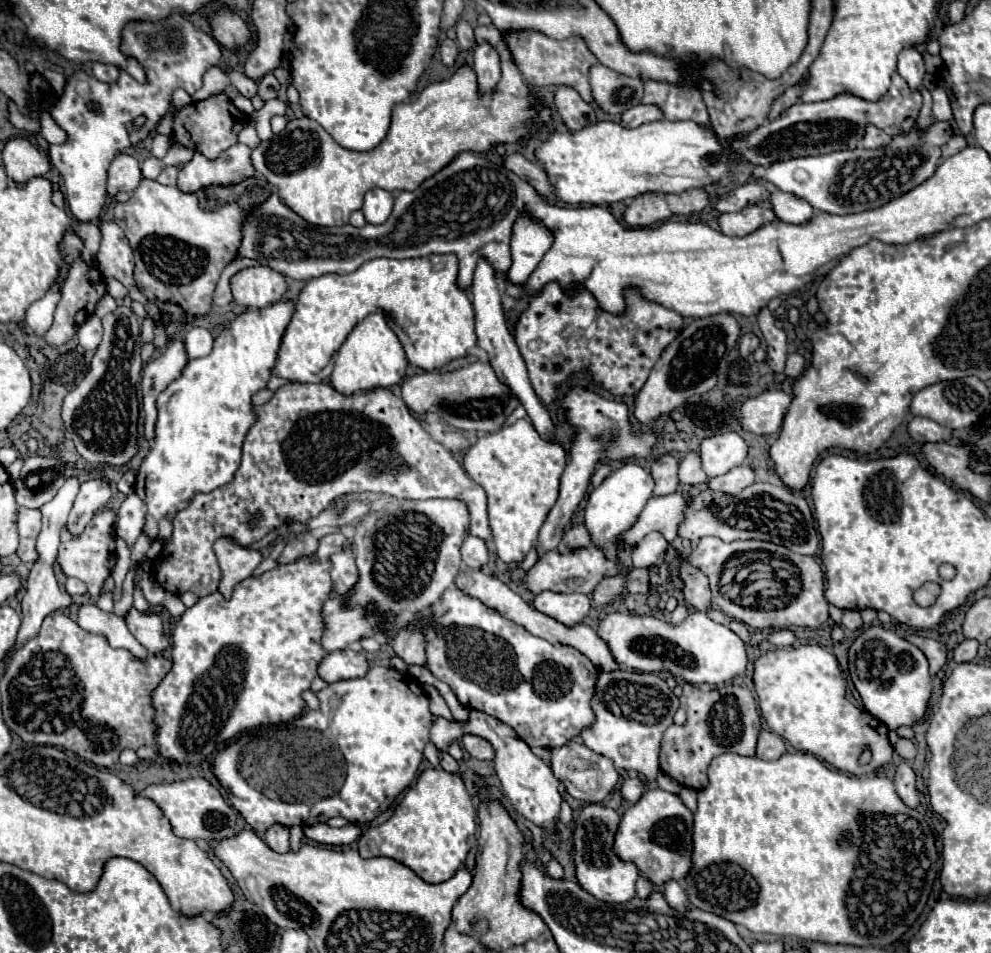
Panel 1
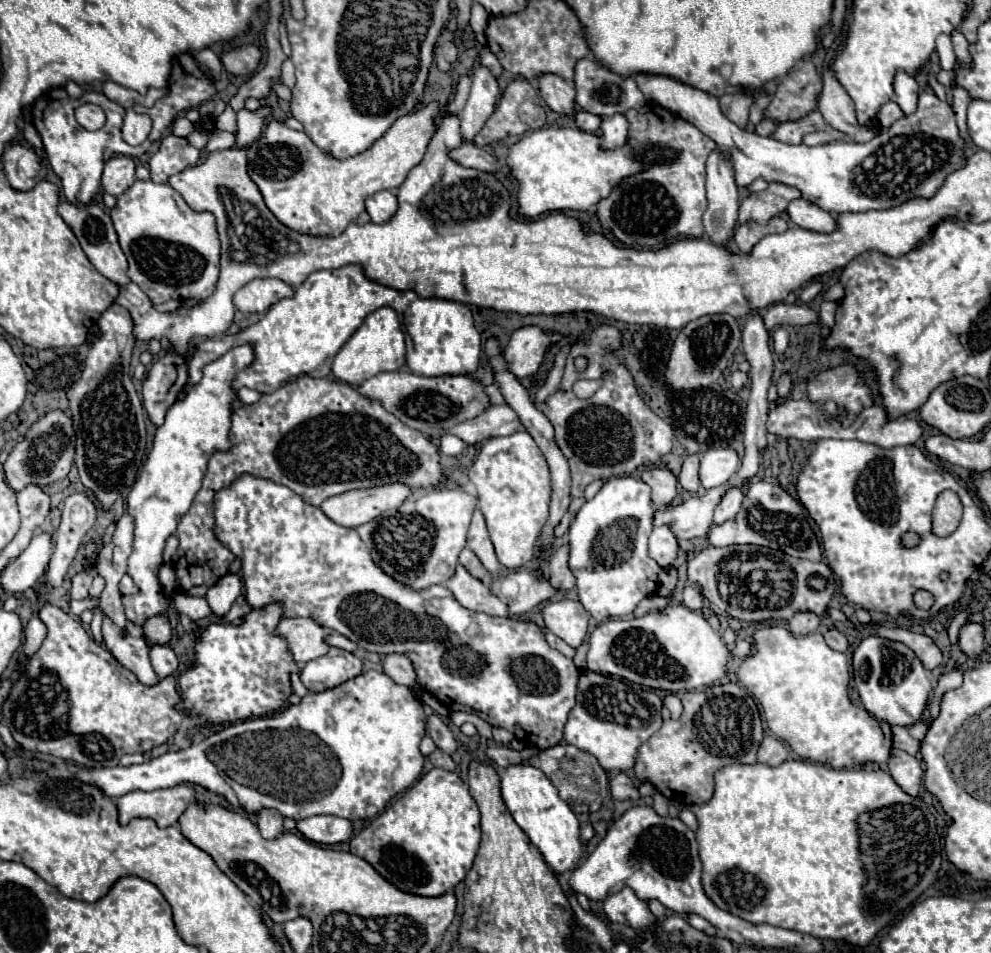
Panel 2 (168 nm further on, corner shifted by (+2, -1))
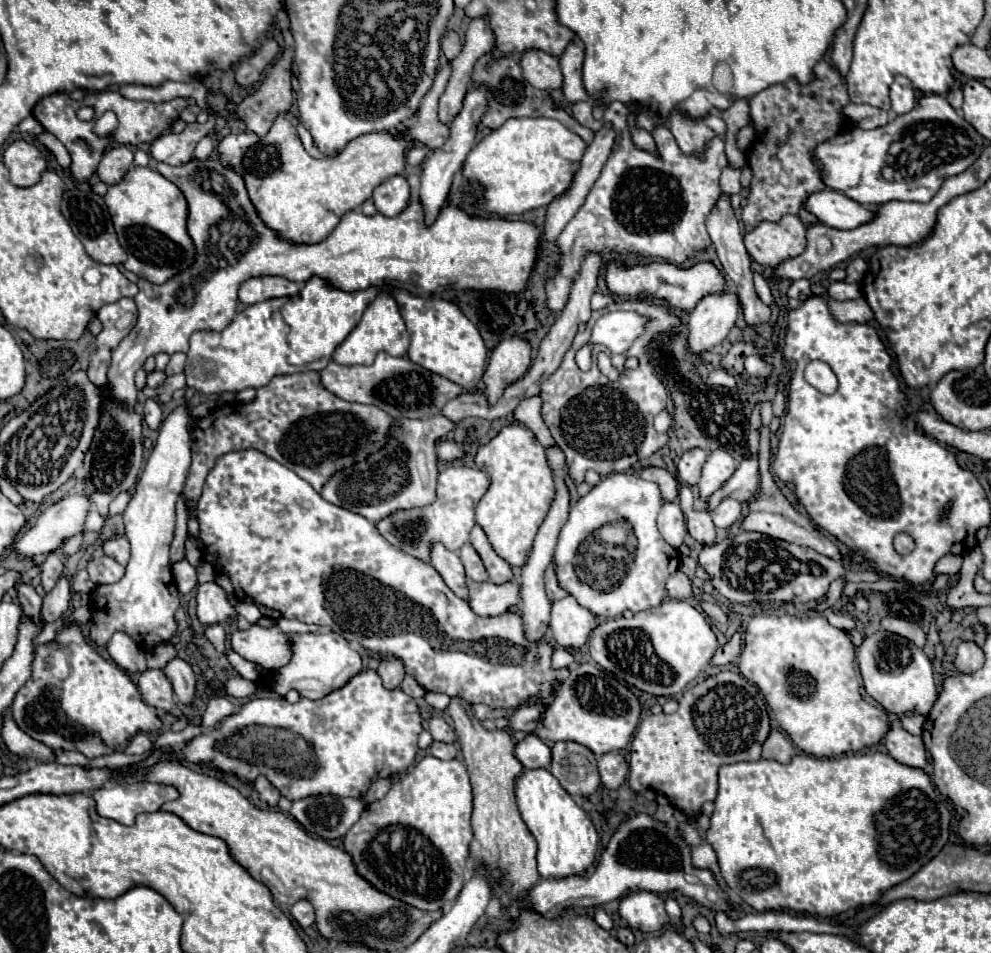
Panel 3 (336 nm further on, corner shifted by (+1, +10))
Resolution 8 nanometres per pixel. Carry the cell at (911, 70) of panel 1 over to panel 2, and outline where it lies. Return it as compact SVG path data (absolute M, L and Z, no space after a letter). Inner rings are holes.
M899 71L895 75L895 83L893 83L893 89L895 89L895 101L897 105L901 107L901 111L905 115L911 115L915 113L917 109L917 95L919 95L919 85L913 77L905 75L903 71Z

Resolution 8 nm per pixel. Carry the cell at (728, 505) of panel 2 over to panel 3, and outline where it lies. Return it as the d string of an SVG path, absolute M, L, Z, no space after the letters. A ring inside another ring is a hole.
M732 498L722 500L720 506L716 510L712 510L712 522L714 522L714 526L718 526L722 530L732 526L740 518L742 518L742 504L738 500L732 500Z

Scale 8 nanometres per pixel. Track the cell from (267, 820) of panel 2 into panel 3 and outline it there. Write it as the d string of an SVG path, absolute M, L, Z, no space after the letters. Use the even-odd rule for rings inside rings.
M258 776L256 782L254 782L254 790L258 792L260 796L260 802L264 802L268 808L276 808L278 806L278 800L280 800L280 792L264 778L264 776Z

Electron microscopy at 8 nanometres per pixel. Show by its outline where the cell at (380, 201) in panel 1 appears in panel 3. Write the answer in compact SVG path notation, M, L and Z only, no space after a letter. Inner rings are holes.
M392 176L374 188L372 200L380 214L398 216L408 206L410 186L402 176Z

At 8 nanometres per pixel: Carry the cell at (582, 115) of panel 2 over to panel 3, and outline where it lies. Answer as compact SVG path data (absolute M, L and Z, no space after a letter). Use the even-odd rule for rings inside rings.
M598 100L576 102L576 104L572 104L572 114L582 126L586 126L594 132L598 132L602 128L604 120L610 120L614 124L614 130L616 130L616 142L614 142L614 152L608 158L608 162L604 164L592 190L588 192L586 202L580 206L578 214L568 222L564 232L558 236L558 244L562 250L562 266L560 266L560 272L554 276L554 280L546 284L548 308L554 310L556 314L560 314L564 310L568 294L570 294L570 286L572 286L576 274L580 272L580 260L584 258L586 252L596 250L594 244L616 244L616 252L620 252L620 254L636 252L642 256L658 256L658 258L664 258L666 262L672 262L672 264L682 264L692 252L704 250L710 244L710 236L706 232L704 220L720 196L718 180L720 180L722 168L728 164L728 158L724 154L724 138L722 136L714 136L712 140L708 140L704 144L702 152L686 154L680 150L670 128L666 124L658 124L658 120L650 112L630 108L630 106L614 100L614 102L604 106L604 116L600 120L596 120L592 116L596 106L604 106L604 104ZM634 110L638 110L636 112L636 128L644 128L646 132L652 132L652 138L656 142L656 154L644 152L644 150L636 148L636 144L632 144L632 132L630 132L628 116Z

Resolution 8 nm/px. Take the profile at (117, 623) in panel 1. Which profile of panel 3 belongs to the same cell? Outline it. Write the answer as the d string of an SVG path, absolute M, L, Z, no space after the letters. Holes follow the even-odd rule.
M146 668L144 672L140 672L140 680L138 680L138 688L142 692L142 698L164 712L172 712L172 714L180 714L180 710L176 708L176 700L174 700L174 690L172 684L168 682L168 678L164 676L162 670L154 668Z

